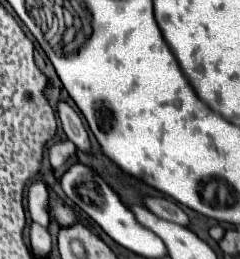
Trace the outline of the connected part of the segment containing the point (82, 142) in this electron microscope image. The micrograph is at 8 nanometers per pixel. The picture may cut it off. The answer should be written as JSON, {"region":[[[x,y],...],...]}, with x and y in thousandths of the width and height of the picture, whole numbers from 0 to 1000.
{"region":[[[246,390],[238,398],[238,444],[254,459],[254,483],[263,483],[263,506],[271,521],[346,583],[371,583],[371,529],[363,529],[363,506],[329,459],[329,444],[313,436],[313,421],[271,398],[271,390]]]}

